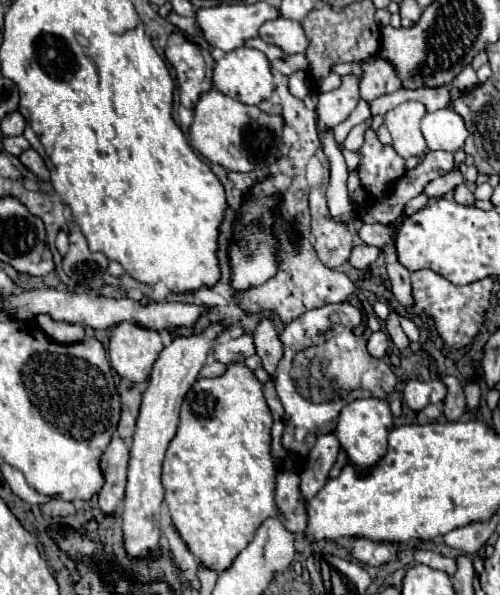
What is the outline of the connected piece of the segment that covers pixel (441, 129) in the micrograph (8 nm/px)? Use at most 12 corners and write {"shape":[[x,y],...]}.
{"shape":[[451,107],[425,113],[421,133],[431,151],[463,147],[469,131]]}

